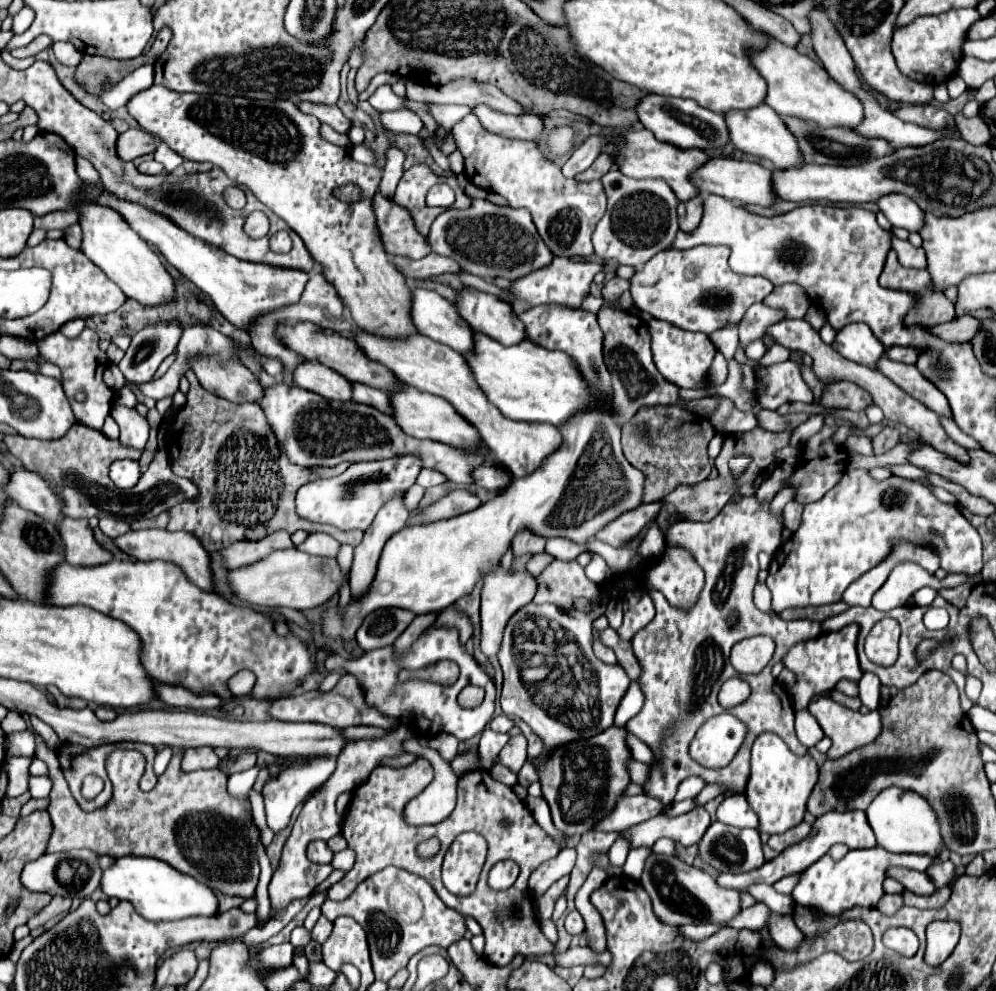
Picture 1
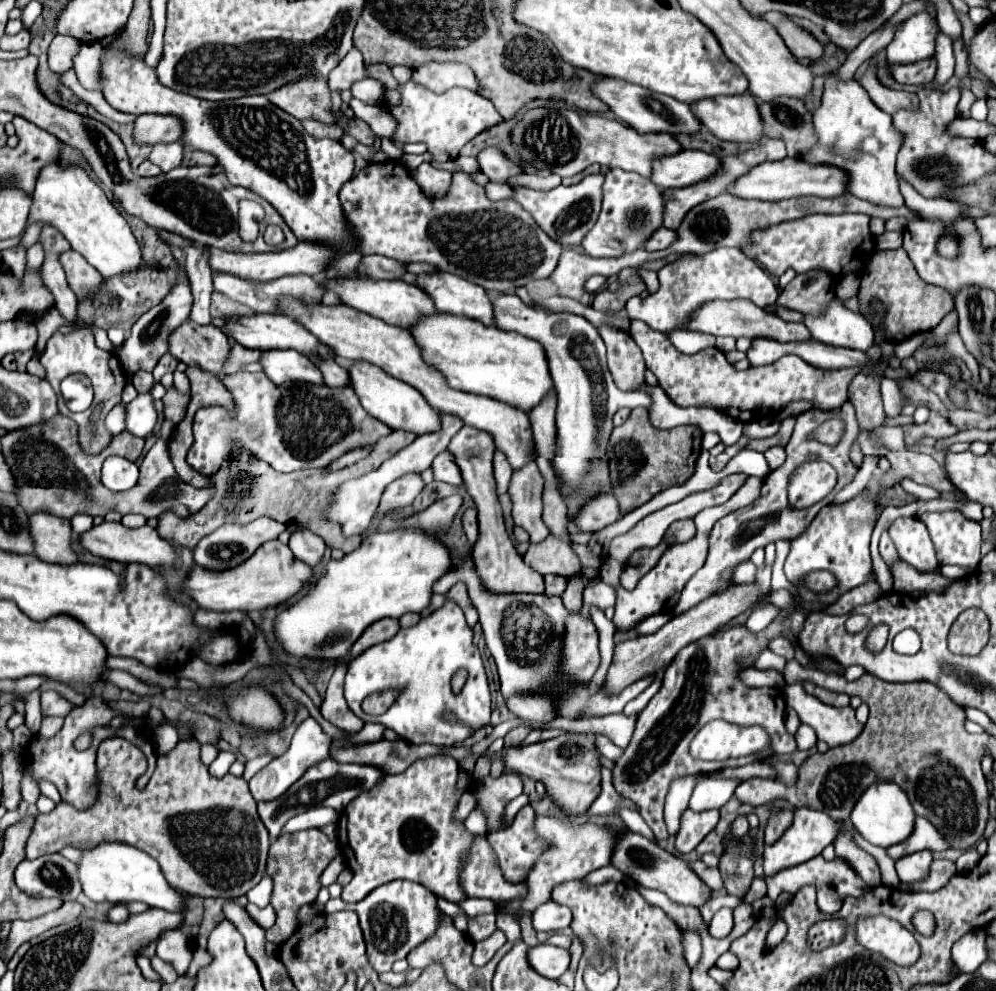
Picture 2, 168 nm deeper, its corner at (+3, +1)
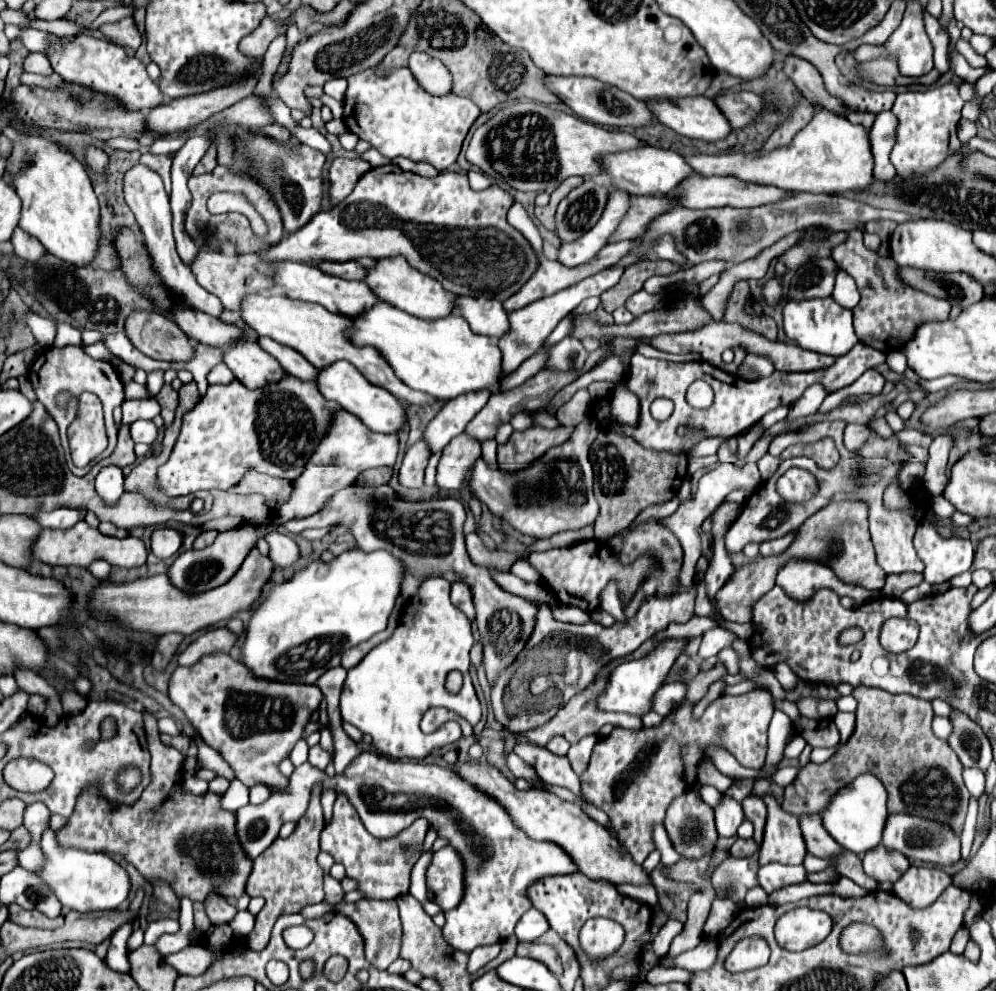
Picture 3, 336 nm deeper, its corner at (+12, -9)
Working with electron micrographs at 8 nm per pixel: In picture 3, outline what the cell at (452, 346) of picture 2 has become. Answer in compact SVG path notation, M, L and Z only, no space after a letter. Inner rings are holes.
M376 302L352 320L346 338L360 348L376 348L406 386L434 398L452 400L474 390L488 388L494 394L500 390L500 348L488 336L474 334L462 316L448 314L438 320L422 320L386 302Z

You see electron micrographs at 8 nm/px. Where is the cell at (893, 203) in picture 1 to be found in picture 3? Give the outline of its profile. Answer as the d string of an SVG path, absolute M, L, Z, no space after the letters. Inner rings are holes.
M818 110L814 118L792 138L790 144L772 152L748 154L692 154L684 156L686 164L702 176L736 176L744 182L768 184L790 192L822 192L838 194L846 190L862 190L872 180L872 152L868 144L868 130L840 118L832 112Z

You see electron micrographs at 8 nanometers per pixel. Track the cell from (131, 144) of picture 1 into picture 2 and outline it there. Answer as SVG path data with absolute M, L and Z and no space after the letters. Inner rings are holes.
M141 114L135 120L133 140L137 144L169 144L181 138L181 124L177 118L161 118L159 114Z

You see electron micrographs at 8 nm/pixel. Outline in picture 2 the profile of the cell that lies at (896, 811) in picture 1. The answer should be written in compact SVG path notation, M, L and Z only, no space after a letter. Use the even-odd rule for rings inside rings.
M881 782L881 784L873 784L869 786L869 790L865 790L865 794L859 798L857 806L851 812L849 822L855 826L857 832L861 832L861 836L881 848L889 848L893 844L905 842L913 830L915 830L915 812L913 806L907 798L907 792L903 788L899 788L893 782Z

